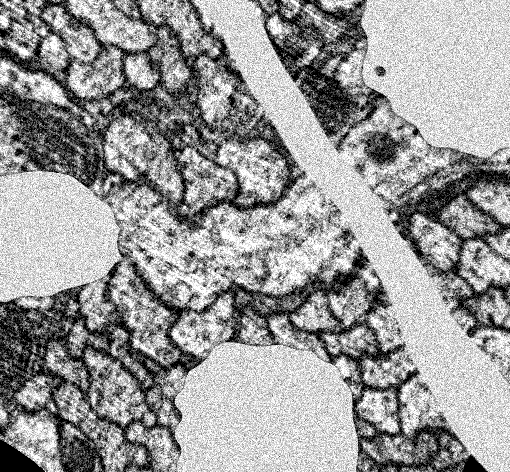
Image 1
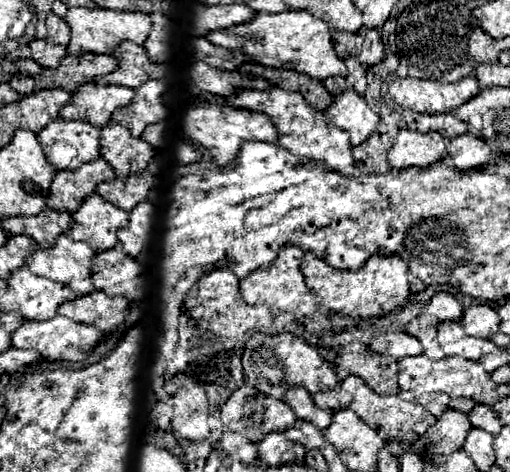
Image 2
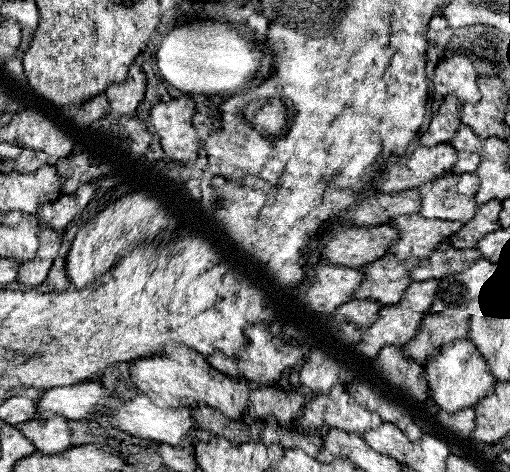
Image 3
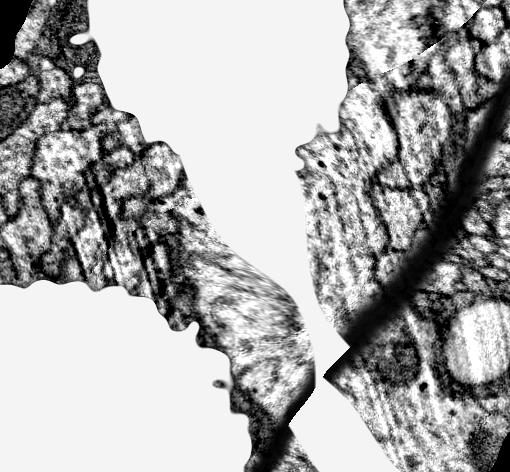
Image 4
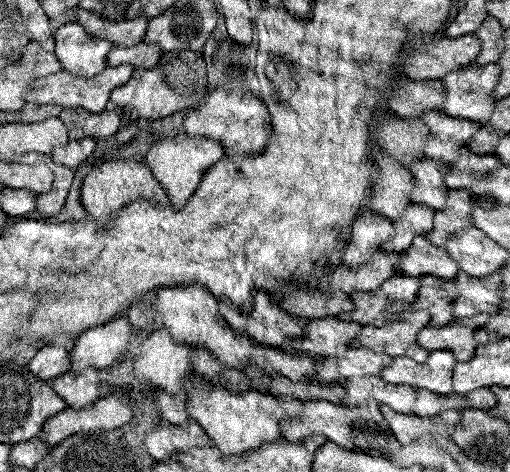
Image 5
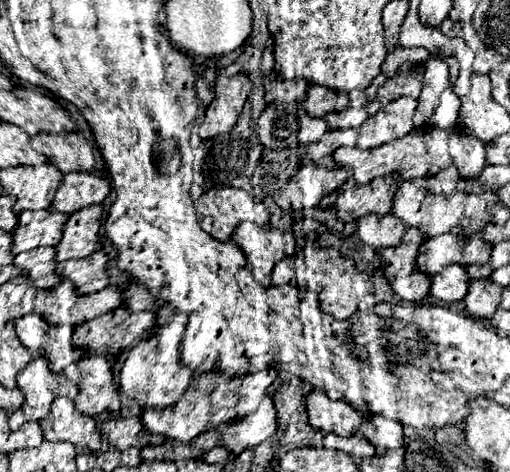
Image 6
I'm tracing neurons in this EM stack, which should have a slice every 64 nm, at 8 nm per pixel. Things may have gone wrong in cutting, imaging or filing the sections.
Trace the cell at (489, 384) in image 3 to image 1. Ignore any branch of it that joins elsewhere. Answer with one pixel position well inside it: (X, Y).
(380, 410)

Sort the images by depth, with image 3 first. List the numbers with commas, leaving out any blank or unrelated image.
3, 5, 4, 2, 6, 1

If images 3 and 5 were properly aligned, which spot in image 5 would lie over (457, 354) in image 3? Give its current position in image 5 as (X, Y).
(472, 237)

